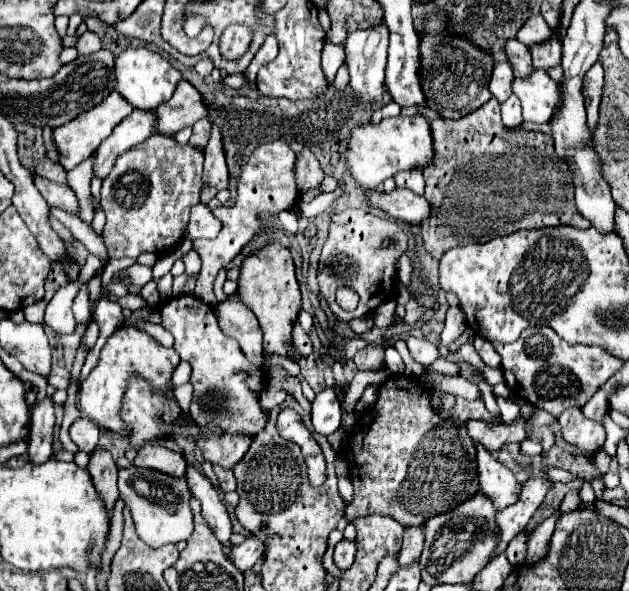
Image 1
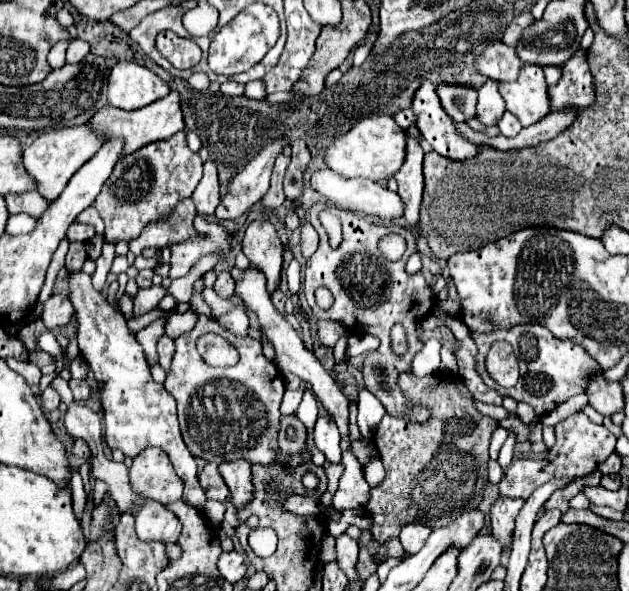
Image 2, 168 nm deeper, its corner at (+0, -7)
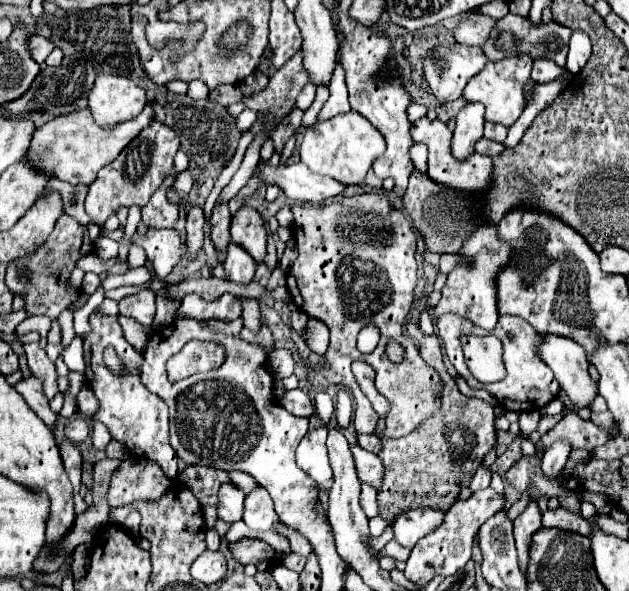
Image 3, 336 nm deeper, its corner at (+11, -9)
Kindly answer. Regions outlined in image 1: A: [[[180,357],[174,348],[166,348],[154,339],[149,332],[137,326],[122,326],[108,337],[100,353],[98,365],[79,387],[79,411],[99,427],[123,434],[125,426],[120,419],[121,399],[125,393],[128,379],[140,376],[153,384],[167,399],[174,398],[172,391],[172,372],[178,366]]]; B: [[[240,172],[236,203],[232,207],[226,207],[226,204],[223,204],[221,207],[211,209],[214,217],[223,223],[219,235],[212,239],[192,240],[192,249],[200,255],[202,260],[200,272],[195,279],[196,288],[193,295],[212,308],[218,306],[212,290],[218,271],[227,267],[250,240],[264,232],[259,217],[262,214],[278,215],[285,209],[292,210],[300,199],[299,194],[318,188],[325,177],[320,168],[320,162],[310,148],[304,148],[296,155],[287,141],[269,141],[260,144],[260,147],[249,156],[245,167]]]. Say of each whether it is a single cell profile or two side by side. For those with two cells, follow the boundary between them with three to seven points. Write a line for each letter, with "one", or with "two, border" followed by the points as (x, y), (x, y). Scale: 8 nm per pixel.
A: one
B: two, border (296, 155), (293, 176), (299, 193)

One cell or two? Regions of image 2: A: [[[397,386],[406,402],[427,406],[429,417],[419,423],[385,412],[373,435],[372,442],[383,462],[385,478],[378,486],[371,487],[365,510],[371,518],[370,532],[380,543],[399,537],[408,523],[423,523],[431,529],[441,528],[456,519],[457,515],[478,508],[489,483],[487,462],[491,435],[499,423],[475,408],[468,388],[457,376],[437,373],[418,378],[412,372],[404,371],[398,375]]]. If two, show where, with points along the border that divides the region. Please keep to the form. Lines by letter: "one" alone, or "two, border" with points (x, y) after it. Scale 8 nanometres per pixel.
A: one

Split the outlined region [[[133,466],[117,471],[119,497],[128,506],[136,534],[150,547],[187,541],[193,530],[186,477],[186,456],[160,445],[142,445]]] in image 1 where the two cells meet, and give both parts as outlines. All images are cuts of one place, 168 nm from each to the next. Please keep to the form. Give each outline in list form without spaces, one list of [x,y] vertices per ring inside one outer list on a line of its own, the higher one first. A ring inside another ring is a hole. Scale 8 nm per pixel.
[[[150,444],[139,448],[133,466],[160,471],[160,474],[172,476],[174,479],[186,477],[187,458],[180,452]]]
[[[136,466],[117,471],[119,497],[128,506],[136,534],[150,547],[160,547],[187,541],[193,530],[194,517],[190,509],[187,479],[174,479],[160,471]]]

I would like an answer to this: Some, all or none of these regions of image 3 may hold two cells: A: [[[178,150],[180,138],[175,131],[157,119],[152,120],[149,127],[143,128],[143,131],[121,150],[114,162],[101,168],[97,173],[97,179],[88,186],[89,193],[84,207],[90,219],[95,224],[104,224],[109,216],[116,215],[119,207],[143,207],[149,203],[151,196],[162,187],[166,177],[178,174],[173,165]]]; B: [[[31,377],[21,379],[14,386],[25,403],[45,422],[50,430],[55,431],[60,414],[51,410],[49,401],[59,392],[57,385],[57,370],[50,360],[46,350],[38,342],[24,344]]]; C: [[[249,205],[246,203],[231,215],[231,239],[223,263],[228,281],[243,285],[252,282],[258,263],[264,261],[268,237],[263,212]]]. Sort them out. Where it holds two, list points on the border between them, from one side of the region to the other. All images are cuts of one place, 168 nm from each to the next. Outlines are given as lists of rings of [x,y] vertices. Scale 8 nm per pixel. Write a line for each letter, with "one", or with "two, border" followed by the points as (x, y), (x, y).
A: one
B: two, border (32, 375), (41, 383), (41, 390), (49, 400)
C: two, border (230, 241), (238, 243), (257, 263)

